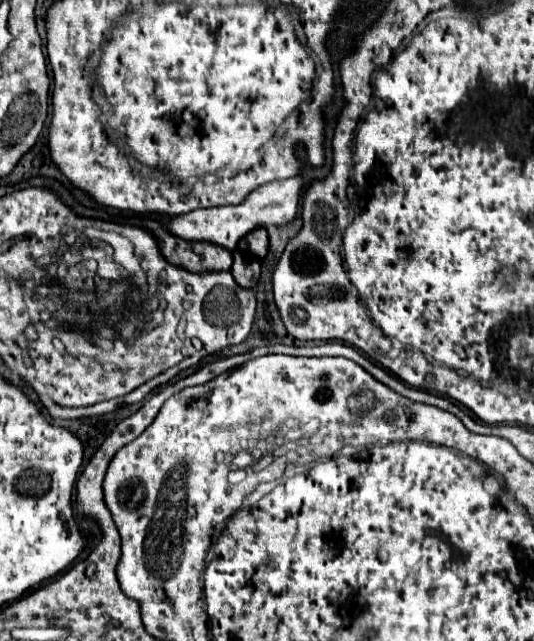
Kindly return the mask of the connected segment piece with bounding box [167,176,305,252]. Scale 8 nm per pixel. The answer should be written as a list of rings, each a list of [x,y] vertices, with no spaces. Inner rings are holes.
[[[301,176],[289,178],[289,180],[279,180],[265,184],[251,192],[247,200],[239,206],[219,206],[219,208],[207,208],[207,210],[195,210],[191,214],[173,218],[167,226],[167,230],[185,240],[185,242],[209,242],[215,246],[221,246],[229,252],[235,250],[237,242],[253,232],[255,228],[267,228],[267,226],[285,226],[291,224],[297,216],[299,208],[299,198],[305,190],[305,180]]]

